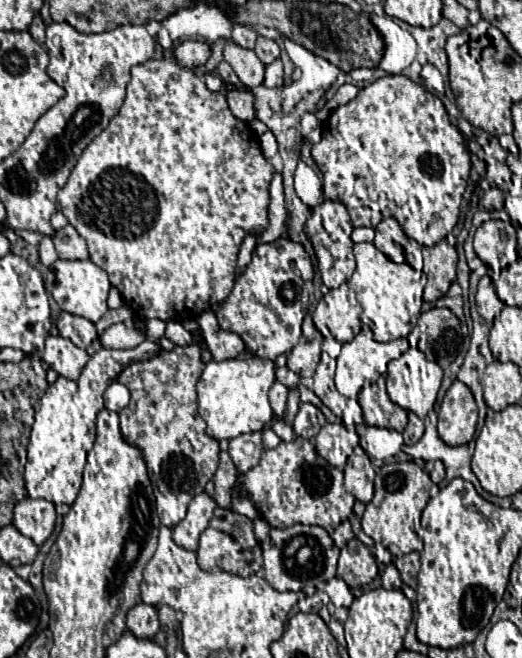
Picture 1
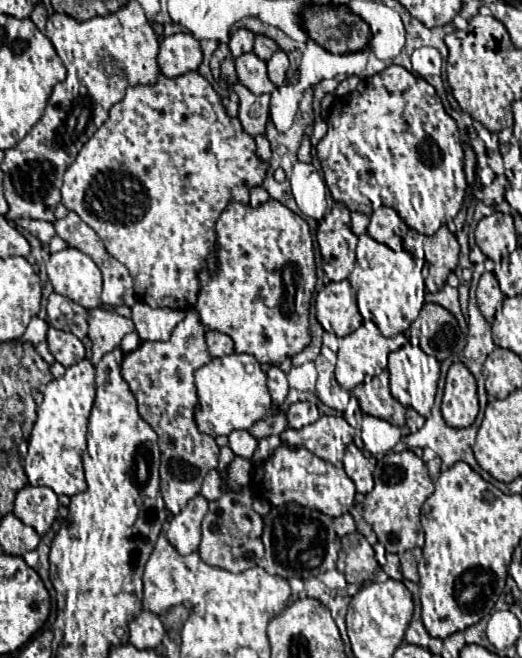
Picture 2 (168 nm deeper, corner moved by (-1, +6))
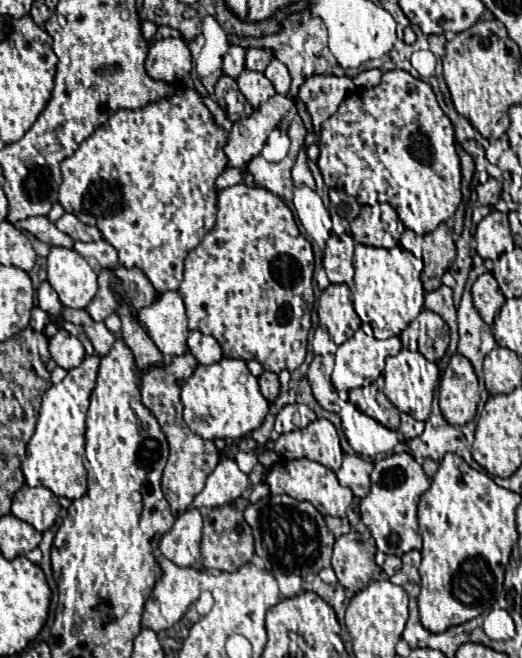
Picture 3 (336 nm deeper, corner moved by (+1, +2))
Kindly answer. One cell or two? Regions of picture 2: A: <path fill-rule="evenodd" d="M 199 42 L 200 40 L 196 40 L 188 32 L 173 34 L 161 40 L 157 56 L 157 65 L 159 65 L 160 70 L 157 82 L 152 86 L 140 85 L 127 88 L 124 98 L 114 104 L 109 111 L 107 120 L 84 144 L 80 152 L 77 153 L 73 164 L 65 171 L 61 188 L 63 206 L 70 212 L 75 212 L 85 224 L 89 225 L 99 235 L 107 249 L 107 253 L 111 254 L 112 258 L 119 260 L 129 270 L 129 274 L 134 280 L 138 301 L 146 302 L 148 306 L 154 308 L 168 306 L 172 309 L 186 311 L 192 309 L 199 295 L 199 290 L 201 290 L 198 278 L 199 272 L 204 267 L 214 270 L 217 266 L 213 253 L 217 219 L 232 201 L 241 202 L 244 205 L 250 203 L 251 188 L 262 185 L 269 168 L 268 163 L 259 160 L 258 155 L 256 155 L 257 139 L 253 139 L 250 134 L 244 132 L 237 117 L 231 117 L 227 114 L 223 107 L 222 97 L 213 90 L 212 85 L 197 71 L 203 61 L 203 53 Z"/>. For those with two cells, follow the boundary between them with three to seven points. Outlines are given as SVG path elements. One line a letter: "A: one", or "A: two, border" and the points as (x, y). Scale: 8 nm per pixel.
A: two, border (196, 70), (194, 69), (175, 77), (168, 77), (160, 73)

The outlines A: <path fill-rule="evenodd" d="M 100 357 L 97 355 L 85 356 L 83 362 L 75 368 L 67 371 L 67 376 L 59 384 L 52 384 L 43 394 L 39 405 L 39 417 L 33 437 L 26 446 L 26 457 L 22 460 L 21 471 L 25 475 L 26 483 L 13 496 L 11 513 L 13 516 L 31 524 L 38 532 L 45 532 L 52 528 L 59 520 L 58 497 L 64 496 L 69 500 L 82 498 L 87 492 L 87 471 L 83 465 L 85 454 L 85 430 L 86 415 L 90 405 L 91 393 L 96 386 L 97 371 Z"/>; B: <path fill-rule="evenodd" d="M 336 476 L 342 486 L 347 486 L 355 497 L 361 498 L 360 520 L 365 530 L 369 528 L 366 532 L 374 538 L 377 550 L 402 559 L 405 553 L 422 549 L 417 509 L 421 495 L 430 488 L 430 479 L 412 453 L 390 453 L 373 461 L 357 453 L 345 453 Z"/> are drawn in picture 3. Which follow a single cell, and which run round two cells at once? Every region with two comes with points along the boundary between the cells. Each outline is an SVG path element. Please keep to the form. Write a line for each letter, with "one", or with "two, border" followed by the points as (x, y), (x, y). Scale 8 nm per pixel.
A: two, border (26, 482), (31, 486), (42, 485), (47, 487), (57, 497)
B: two, border (373, 461), (373, 467), (369, 474), (369, 491), (362, 499)

